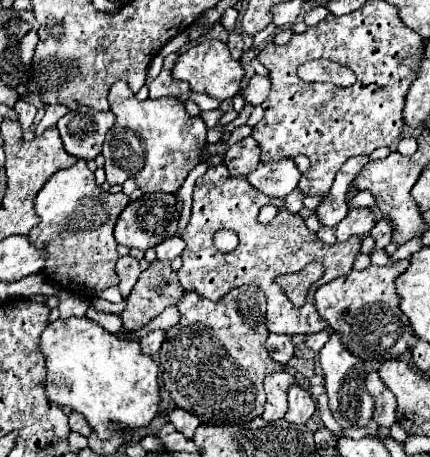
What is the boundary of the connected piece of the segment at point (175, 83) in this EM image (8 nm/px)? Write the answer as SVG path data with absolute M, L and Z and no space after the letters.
M162 70L158 74L158 78L154 78L154 82L150 84L150 98L164 98L164 96L184 96L190 92L188 82L182 80L174 80L170 70Z

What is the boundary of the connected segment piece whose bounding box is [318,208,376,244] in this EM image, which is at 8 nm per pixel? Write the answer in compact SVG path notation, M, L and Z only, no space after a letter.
M350 208L346 218L332 226L332 228L326 228L322 226L318 230L318 238L326 244L336 244L336 242L344 242L352 236L368 236L370 230L374 228L376 224L376 216L370 208Z

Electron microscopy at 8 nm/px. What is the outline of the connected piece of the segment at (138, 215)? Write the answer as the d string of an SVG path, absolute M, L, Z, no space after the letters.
M160 192L144 194L142 198L130 202L122 210L122 214L118 216L116 228L114 228L114 236L118 244L124 244L128 248L148 250L148 248L156 248L166 238L172 238L178 228L178 220L180 220L180 212L176 208L174 194L160 194Z

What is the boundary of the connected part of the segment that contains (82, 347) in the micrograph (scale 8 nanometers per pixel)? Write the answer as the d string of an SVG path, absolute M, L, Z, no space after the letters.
M82 316L52 322L40 338L40 348L48 362L46 396L58 406L80 410L100 440L112 438L116 430L144 428L158 414L158 366L142 354L138 342L120 340Z

